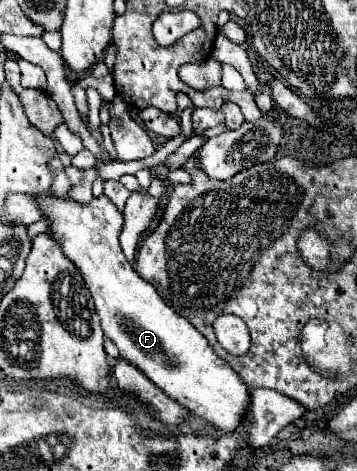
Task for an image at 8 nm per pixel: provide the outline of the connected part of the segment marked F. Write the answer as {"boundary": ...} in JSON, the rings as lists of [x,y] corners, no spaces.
{"boundary":[[[41,196],[39,200],[41,200],[43,214],[51,222],[51,232],[61,242],[61,248],[63,248],[65,256],[71,262],[75,262],[75,266],[81,270],[81,274],[85,278],[85,284],[91,290],[91,296],[95,300],[95,310],[97,310],[97,314],[101,318],[103,332],[105,332],[105,336],[111,342],[115,342],[115,346],[119,348],[119,354],[125,360],[129,360],[131,364],[139,366],[139,370],[143,370],[143,374],[153,384],[157,384],[169,398],[173,398],[181,406],[189,408],[193,414],[197,414],[203,420],[215,424],[223,432],[235,430],[237,424],[241,422],[241,418],[247,414],[245,410],[249,410],[249,394],[247,394],[245,382],[237,376],[237,372],[233,372],[233,368],[227,362],[223,362],[219,356],[215,356],[213,348],[199,334],[199,330],[187,318],[177,316],[161,300],[161,296],[157,294],[155,286],[145,282],[133,270],[133,266],[127,262],[127,258],[123,256],[121,246],[117,242],[117,238],[121,234],[123,216],[113,206],[113,202],[109,202],[109,198],[105,198],[105,196],[93,198],[85,206],[77,204],[77,202],[71,202],[71,200],[55,198],[55,196],[53,198]]]}

